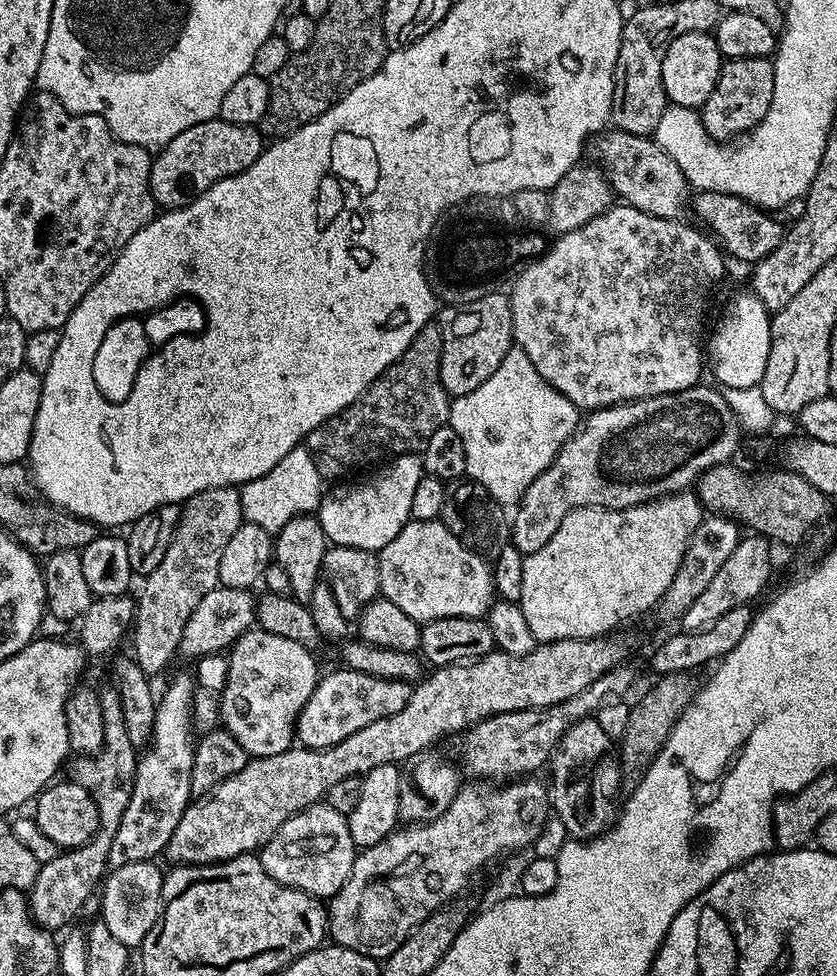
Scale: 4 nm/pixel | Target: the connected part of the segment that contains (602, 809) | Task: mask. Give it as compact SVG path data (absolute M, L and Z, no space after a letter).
M595 718L574 722L562 734L556 744L556 751L552 753L550 769L552 768L552 784L550 780L550 808L554 816L561 820L567 835L574 840L594 839L607 832L616 822L618 815L618 800L616 804L616 791L622 788L622 765L618 759L614 741L606 736L605 731Z

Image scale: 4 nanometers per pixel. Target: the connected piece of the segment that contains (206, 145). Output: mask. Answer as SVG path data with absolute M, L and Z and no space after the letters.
M219 118L198 122L190 130L182 130L178 138L155 153L150 170L150 190L161 209L184 208L222 178L238 174L258 162L266 147L259 127L231 125Z

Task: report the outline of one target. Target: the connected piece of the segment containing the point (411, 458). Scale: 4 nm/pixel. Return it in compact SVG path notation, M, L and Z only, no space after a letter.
M407 452L392 457L364 475L356 478L361 480L337 483L333 492L332 489L325 491L318 515L325 537L333 545L354 546L358 550L379 553L411 517L410 502L418 482L425 476L424 462L419 455Z

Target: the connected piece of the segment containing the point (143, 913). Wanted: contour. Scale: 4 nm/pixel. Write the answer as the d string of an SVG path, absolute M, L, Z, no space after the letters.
M135 860L126 866L111 869L102 881L98 892L99 919L110 929L110 934L130 950L139 949L141 942L150 934L154 922L158 922L164 908L162 882L164 872L159 863L151 860Z

